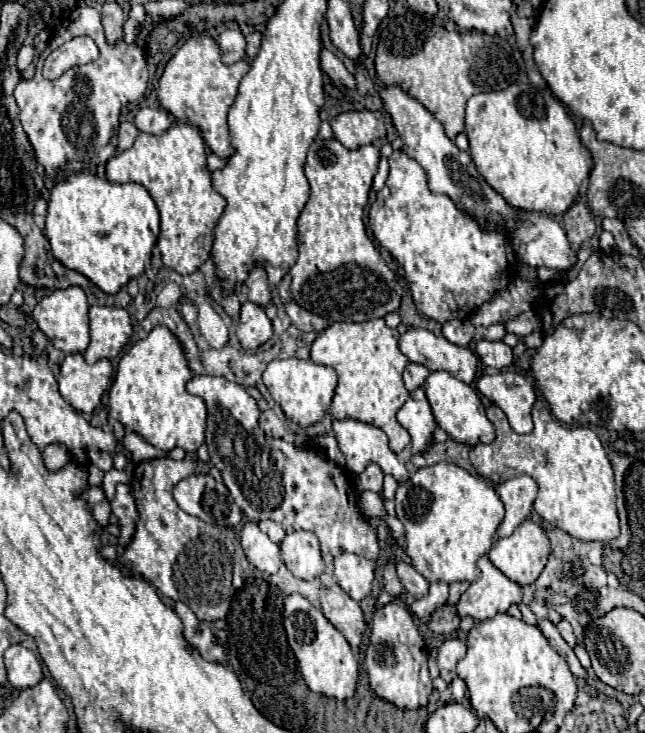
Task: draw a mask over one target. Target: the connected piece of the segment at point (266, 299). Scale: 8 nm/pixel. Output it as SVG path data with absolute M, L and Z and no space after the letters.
M256 267L248 273L248 279L244 281L244 293L248 295L248 301L266 307L270 303L270 289L268 289L268 279L266 279L266 271L262 267Z

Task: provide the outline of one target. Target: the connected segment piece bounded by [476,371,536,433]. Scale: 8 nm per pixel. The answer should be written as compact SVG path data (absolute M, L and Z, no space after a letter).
M500 371L496 375L482 375L476 383L478 391L492 399L508 417L516 433L530 433L534 429L530 409L536 399L532 383L510 371Z

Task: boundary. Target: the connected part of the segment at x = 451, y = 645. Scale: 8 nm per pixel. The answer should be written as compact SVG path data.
M446 639L438 647L438 667L440 677L450 683L456 677L456 663L466 655L466 645L460 639Z

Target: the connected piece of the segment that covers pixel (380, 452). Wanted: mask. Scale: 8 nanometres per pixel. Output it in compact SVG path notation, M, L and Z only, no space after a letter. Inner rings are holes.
M334 419L332 421L332 431L334 431L334 437L338 441L338 447L346 459L346 467L352 471L352 473L362 473L366 469L368 463L378 463L382 467L382 471L386 475L392 475L398 483L404 483L410 479L410 473L408 469L396 459L396 455L390 451L388 447L388 437L382 429L374 427L374 425L368 425L368 423L362 423L362 421L356 421L356 419Z

